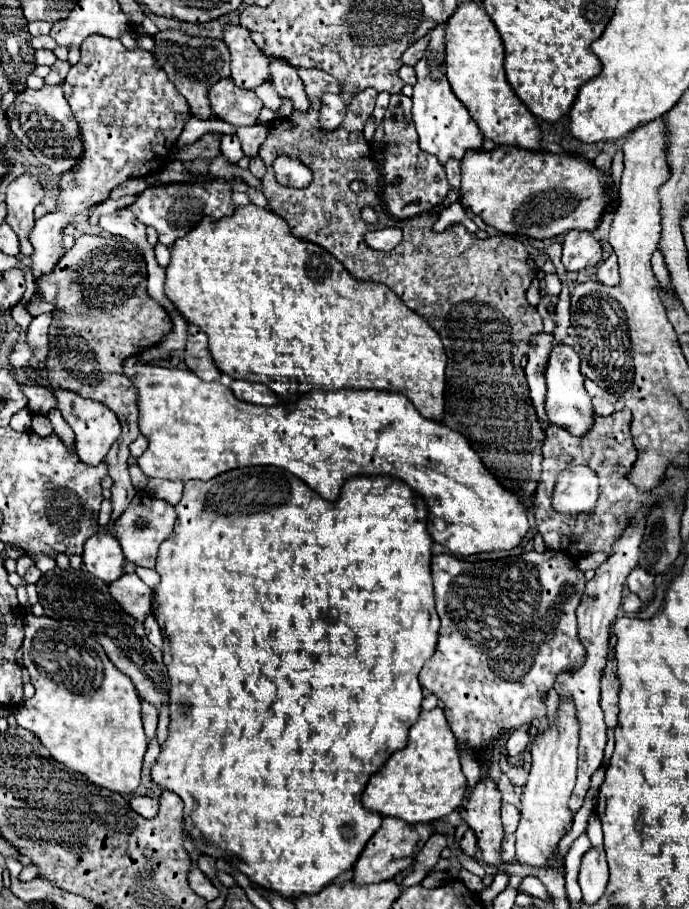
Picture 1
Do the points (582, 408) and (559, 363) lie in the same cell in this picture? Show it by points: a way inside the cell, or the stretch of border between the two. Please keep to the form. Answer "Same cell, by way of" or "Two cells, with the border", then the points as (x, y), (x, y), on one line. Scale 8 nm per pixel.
Same cell, by way of (575, 396)

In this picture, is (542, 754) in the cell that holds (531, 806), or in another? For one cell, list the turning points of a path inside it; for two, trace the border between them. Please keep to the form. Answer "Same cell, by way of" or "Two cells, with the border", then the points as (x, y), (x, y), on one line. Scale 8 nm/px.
Same cell, by way of (535, 780)

